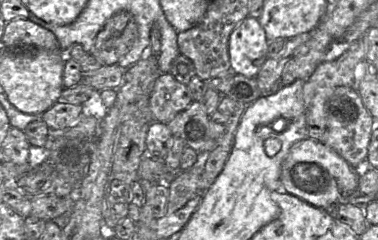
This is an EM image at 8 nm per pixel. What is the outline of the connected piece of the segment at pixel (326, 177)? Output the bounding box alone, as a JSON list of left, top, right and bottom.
[280,138,359,209]

